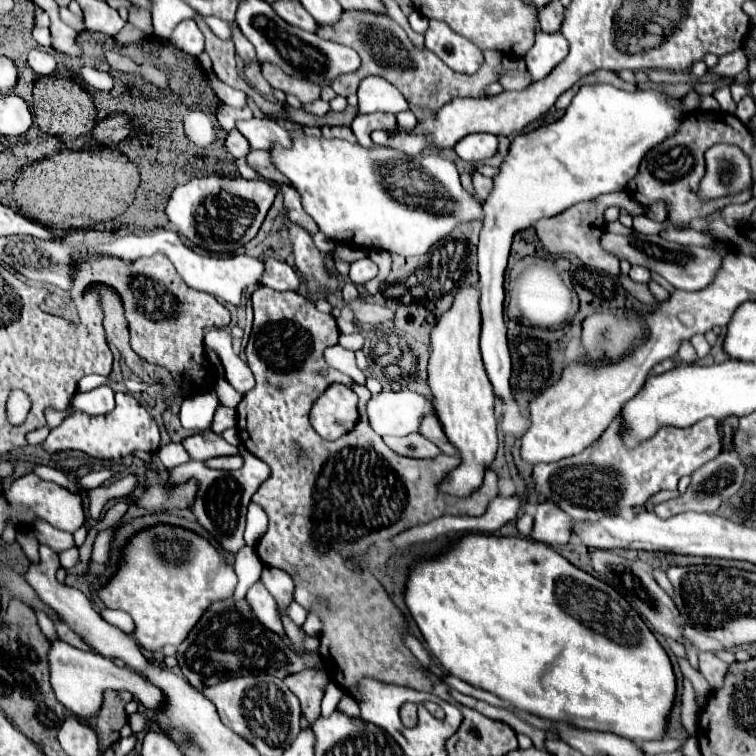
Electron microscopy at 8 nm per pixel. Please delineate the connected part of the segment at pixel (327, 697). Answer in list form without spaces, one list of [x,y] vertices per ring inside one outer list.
[[[331,681],[325,690],[326,692],[324,693],[324,697],[321,702],[321,715],[328,717],[328,715],[330,715],[330,713],[336,709],[338,702],[344,696],[345,692]]]

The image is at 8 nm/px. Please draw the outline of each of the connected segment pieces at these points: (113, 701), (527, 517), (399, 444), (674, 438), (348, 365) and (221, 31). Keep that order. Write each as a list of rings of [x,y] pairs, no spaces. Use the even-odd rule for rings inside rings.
[[[104,691],[104,705],[102,711],[92,719],[92,727],[98,731],[100,745],[112,745],[120,739],[120,729],[126,725],[128,715],[124,713],[124,705],[132,701],[132,695],[128,691]]]
[[[524,513],[524,515],[520,515],[520,517],[516,519],[516,527],[518,527],[518,531],[520,531],[524,537],[530,535],[532,525],[534,525],[534,519],[532,519],[530,513]]]
[[[408,435],[408,437],[384,437],[386,445],[404,455],[404,457],[436,457],[440,455],[440,449],[428,441],[424,435]]]
[[[618,415],[602,437],[580,455],[566,457],[556,463],[534,465],[532,477],[536,481],[536,489],[544,497],[552,497],[552,501],[574,521],[596,523],[606,515],[618,515],[620,509],[644,505],[658,491],[676,491],[680,477],[692,475],[722,451],[716,419],[702,419],[684,429],[662,427],[658,435],[646,439],[646,443],[640,443],[636,449],[628,449],[622,443],[620,429],[622,415]]]
[[[334,345],[334,347],[328,347],[324,351],[324,357],[326,357],[326,361],[328,361],[330,367],[334,367],[334,369],[346,373],[346,375],[350,375],[358,385],[366,383],[366,375],[356,367],[356,359],[354,359],[352,351],[348,351],[348,349],[340,347],[340,345]]]
[[[208,17],[206,23],[210,25],[210,29],[220,37],[220,39],[232,39],[232,27],[226,21],[220,21],[216,17]]]

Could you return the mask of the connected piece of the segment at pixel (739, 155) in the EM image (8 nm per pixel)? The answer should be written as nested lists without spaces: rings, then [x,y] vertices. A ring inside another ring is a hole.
[[[714,145],[706,151],[706,175],[700,197],[714,199],[744,191],[752,183],[750,161],[736,145]]]

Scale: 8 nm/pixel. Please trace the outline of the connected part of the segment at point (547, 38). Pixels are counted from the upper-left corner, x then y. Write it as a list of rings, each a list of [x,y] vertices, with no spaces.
[[[538,33],[536,43],[526,53],[524,61],[534,81],[546,77],[568,55],[568,41],[562,33]]]

